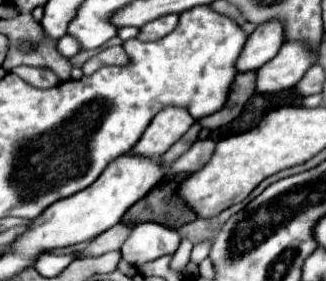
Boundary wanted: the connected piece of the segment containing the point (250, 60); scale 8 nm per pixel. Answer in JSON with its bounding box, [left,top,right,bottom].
[235,23,283,73]

